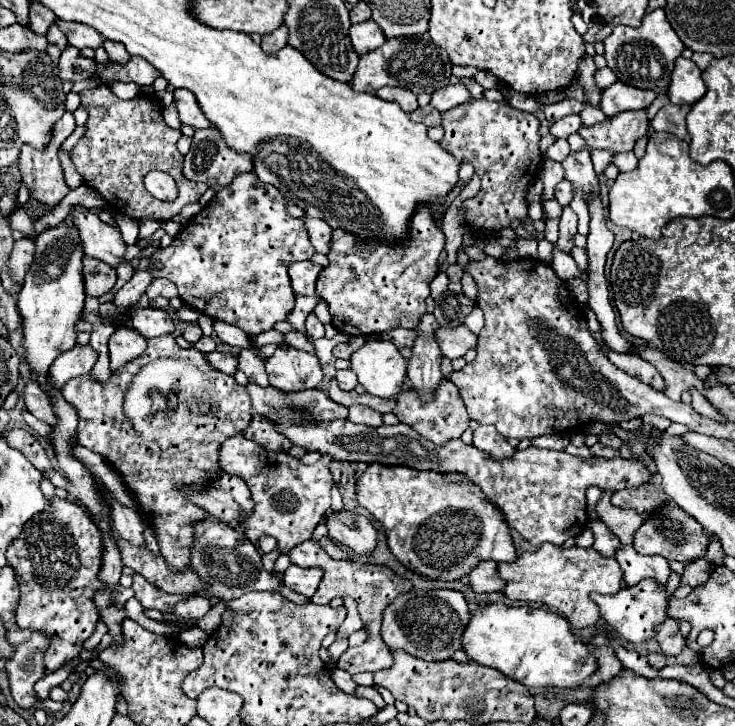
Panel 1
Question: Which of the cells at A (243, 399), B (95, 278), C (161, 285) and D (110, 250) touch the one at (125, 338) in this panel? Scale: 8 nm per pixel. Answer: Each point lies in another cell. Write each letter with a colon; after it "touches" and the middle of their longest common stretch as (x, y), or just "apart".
A: touches (134, 359)
B: apart
C: apart
D: apart

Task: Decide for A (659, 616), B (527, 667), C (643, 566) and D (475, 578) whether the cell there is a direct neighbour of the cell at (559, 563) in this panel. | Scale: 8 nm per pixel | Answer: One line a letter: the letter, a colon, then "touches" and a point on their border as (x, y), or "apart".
A: touches (602, 593)
B: touches (559, 614)
C: touches (620, 568)
D: touches (501, 577)

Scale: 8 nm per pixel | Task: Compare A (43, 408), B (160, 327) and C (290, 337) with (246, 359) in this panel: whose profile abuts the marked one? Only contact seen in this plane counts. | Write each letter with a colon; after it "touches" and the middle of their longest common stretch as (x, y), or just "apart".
A: apart
B: apart
C: apart

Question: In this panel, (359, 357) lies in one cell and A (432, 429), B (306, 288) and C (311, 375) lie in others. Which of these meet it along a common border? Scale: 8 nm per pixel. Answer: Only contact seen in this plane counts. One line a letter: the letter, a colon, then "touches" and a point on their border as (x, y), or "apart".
A: touches (400, 390)
B: apart
C: apart

